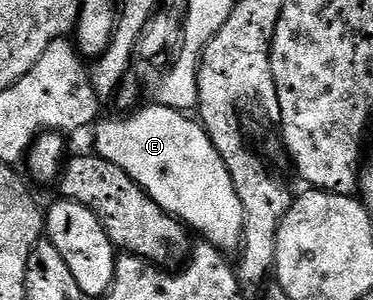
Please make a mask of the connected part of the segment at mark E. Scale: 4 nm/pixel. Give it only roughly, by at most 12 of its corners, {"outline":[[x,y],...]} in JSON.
{"outline":[[196,117],[98,121],[97,157],[222,252],[243,204]]}

